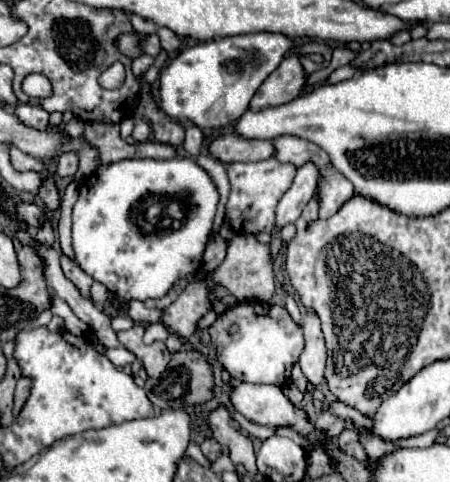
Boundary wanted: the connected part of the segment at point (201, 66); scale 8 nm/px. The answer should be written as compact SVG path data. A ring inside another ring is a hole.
M242 34L198 42L182 50L160 74L160 108L172 120L188 120L198 128L220 128L238 120L248 102L290 50L292 40L282 34Z

